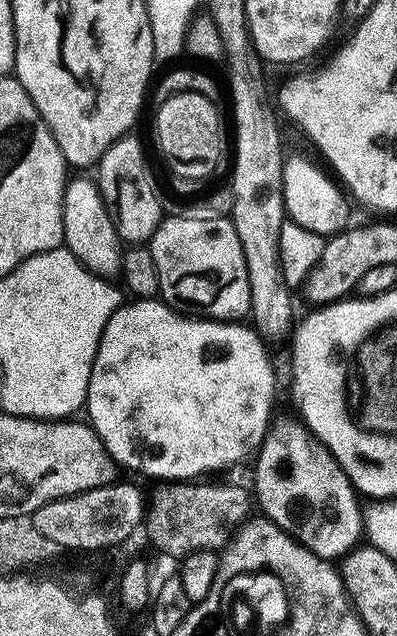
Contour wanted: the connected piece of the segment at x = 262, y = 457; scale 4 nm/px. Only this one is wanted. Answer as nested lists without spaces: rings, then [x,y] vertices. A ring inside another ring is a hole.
[[[281,418],[265,431],[257,458],[257,498],[266,517],[292,534],[302,546],[326,560],[347,554],[363,534],[358,491],[335,456],[304,421]]]

